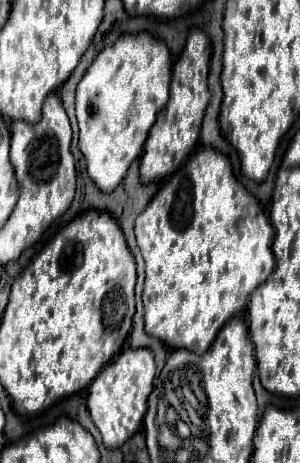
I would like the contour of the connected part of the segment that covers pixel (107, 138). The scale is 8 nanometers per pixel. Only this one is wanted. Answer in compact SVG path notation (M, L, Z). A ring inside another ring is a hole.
M148 32L122 34L114 46L104 48L76 88L76 118L80 128L80 152L86 158L88 176L102 192L112 192L130 164L140 158L158 110L168 102L172 60L168 46Z

